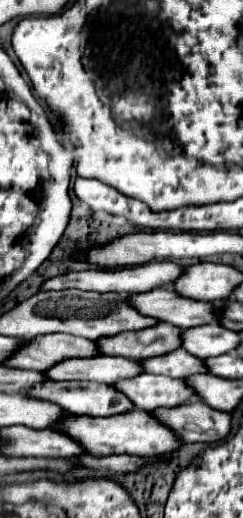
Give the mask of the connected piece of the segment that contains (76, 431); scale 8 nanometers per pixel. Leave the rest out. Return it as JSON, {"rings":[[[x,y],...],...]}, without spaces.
{"rings":[[[127,412],[109,418],[91,418],[91,416],[75,416],[67,414],[53,430],[75,440],[87,454],[91,456],[111,456],[111,454],[131,454],[131,456],[159,456],[163,452],[171,452],[171,448],[181,446],[173,432],[163,428],[159,422],[151,418],[149,412]]]}

